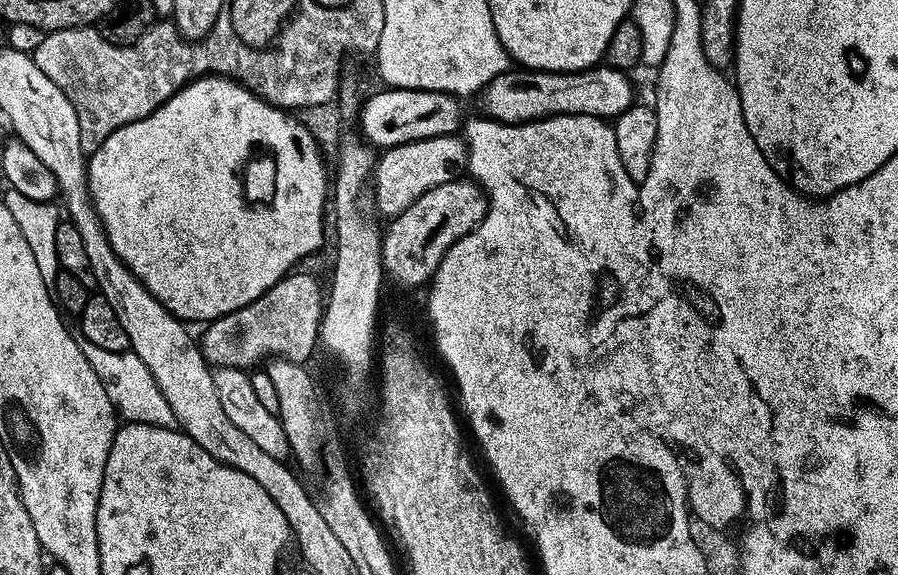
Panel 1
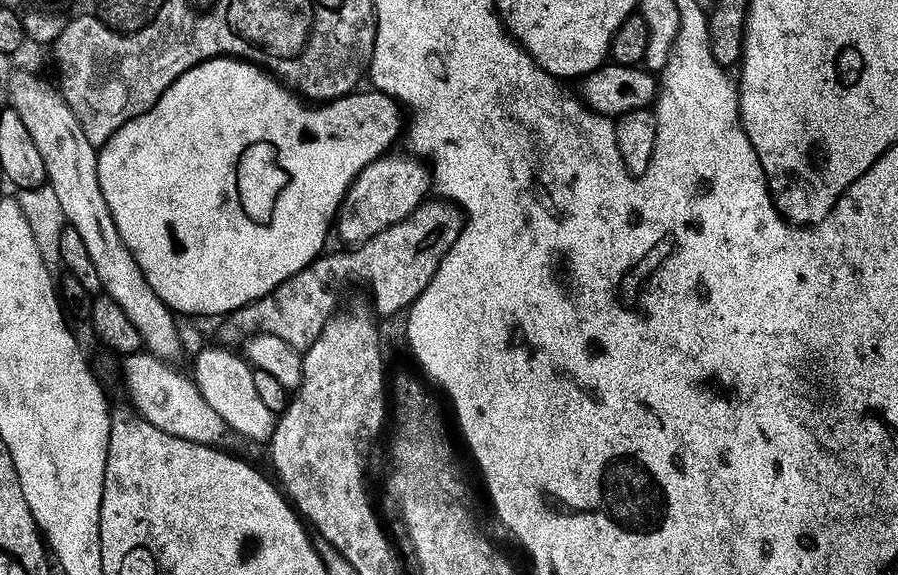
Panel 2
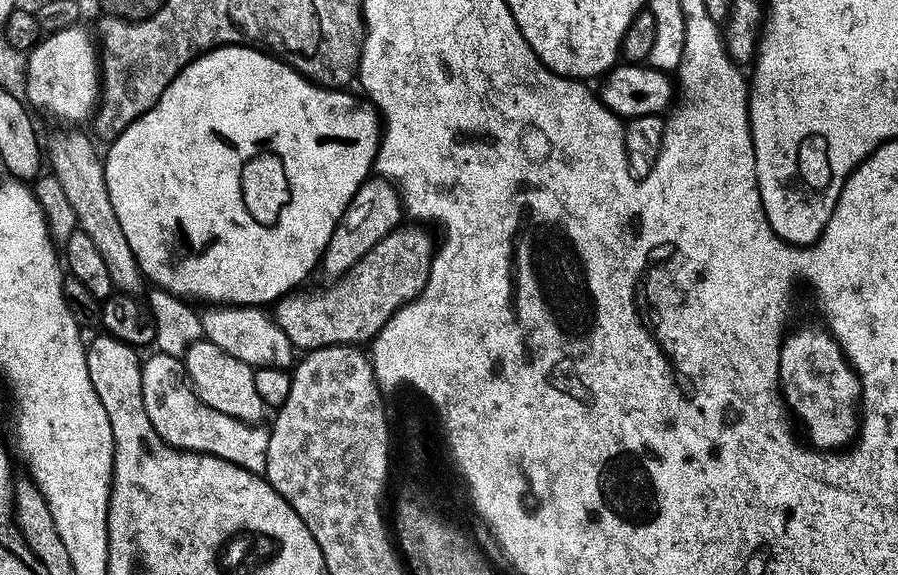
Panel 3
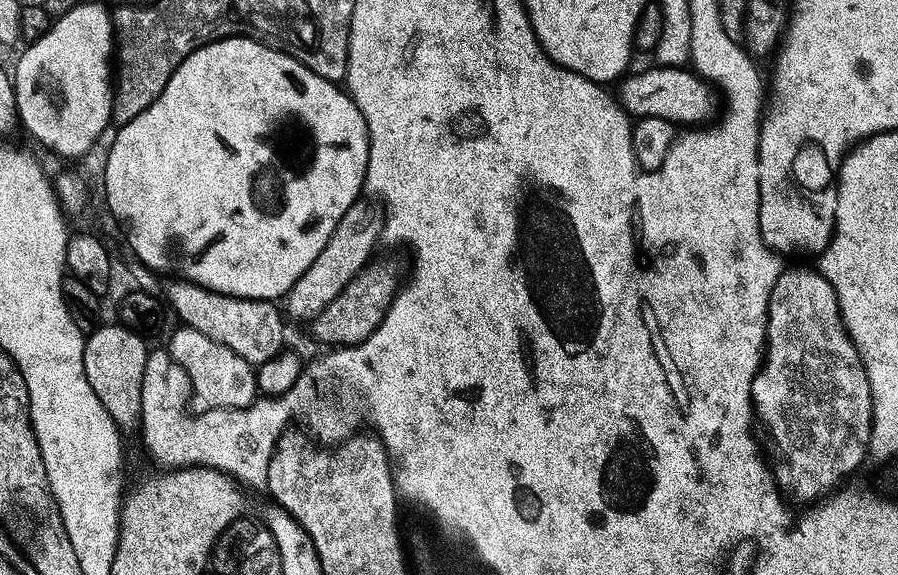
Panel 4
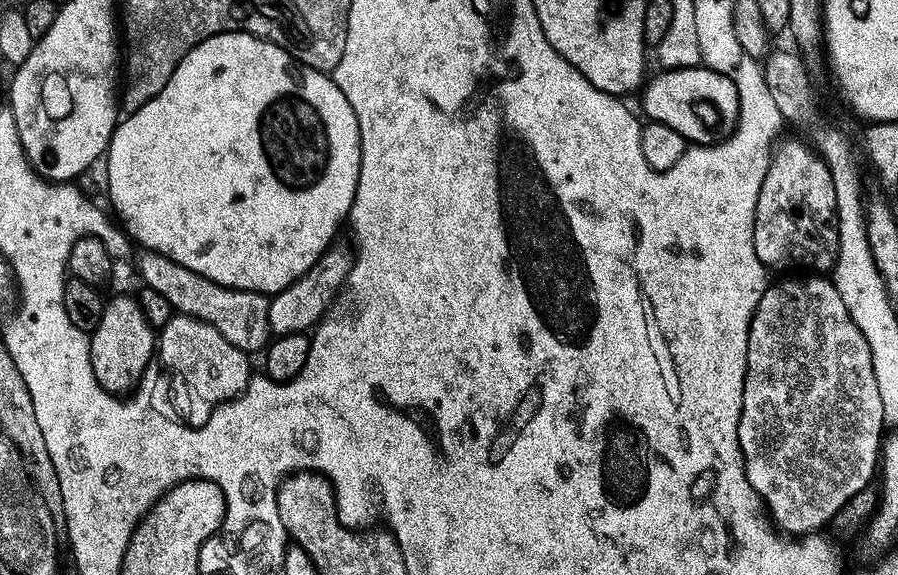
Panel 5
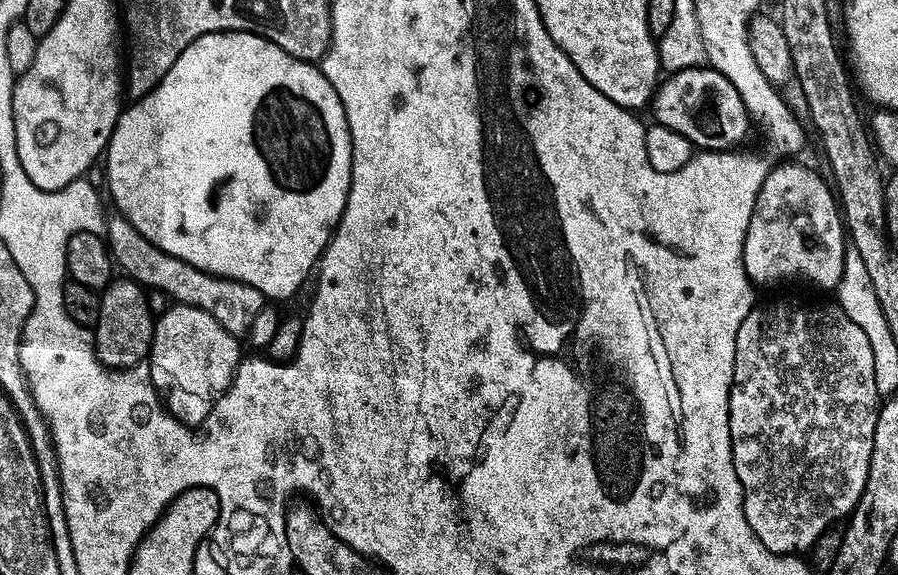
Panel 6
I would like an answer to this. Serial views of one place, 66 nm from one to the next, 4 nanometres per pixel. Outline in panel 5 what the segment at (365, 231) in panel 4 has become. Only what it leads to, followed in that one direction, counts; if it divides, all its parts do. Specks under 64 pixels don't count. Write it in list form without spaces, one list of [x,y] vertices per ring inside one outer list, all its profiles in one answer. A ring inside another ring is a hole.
[[[341,242],[333,243],[332,247],[320,257],[320,261],[309,272],[302,274],[286,290],[275,293],[269,299],[267,320],[270,322],[272,336],[283,338],[293,334],[304,334],[315,329],[332,307],[338,293],[343,289],[352,269],[353,253]]]

